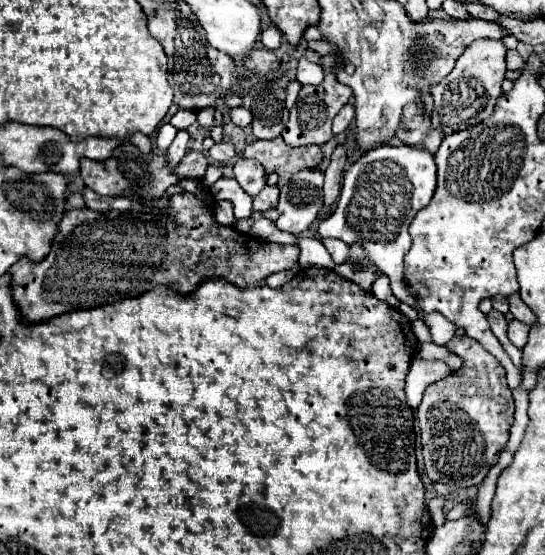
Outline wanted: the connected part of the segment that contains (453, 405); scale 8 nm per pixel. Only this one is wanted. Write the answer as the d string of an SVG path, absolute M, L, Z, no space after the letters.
M454 336L446 344L454 354L464 356L464 366L450 374L448 378L428 386L424 398L418 406L420 432L422 432L422 452L424 452L424 470L432 482L472 488L482 484L488 470L498 462L496 454L500 454L508 442L508 430L514 420L514 402L510 388L506 384L506 372L500 362L486 352L476 340L468 336Z

